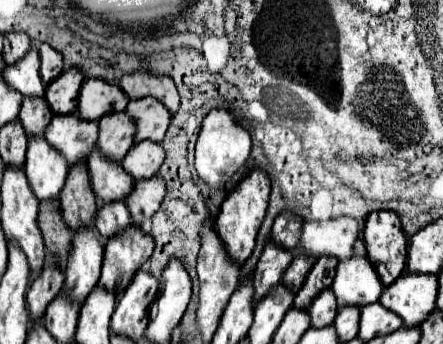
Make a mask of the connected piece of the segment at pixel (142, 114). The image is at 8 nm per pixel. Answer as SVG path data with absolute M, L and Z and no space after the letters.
M155 98L129 100L125 112L135 122L135 138L133 138L135 144L143 140L151 140L151 142L163 140L171 114L167 114L167 108L159 104Z

